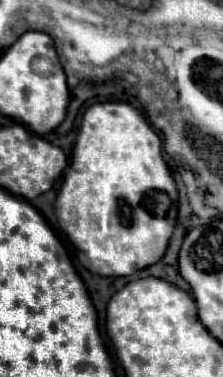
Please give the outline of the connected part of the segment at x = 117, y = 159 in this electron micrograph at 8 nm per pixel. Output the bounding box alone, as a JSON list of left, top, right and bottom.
[54,101,178,277]

